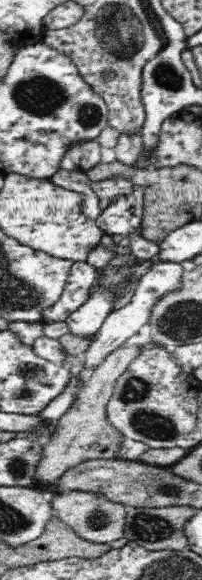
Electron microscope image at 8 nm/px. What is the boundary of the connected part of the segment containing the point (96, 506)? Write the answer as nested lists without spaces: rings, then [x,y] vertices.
[[[68,491],[47,496],[52,504],[52,513],[69,525],[82,539],[94,543],[110,544],[125,537],[126,506],[114,503],[99,493],[89,491]]]

